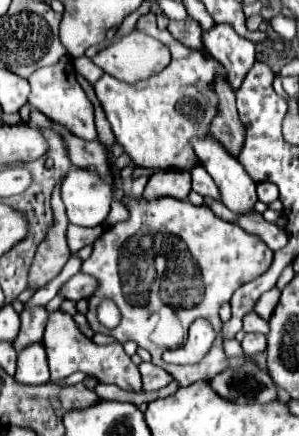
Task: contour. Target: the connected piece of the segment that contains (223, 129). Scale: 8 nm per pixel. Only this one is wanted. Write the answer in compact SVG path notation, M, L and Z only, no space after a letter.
M219 79L215 83L215 93L219 95L219 115L213 119L209 133L231 153L233 157L239 155L239 149L243 147L243 123L239 121L237 107L235 107L235 93L233 89Z

